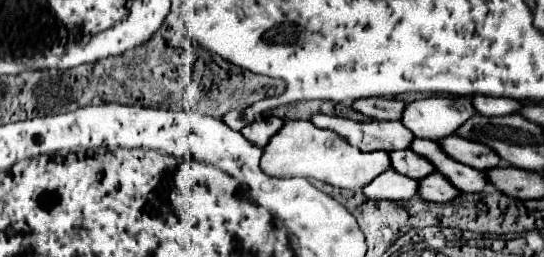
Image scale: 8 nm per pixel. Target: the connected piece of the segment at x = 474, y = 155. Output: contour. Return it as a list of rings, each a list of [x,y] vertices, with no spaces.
[[[455,135],[443,137],[437,143],[451,159],[465,163],[477,171],[485,171],[489,167],[505,165],[505,163],[501,163],[501,159],[497,159],[497,155],[493,155],[493,151],[489,151],[489,147],[481,147],[479,143],[469,143],[467,139],[461,139]]]

